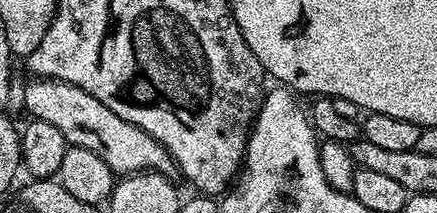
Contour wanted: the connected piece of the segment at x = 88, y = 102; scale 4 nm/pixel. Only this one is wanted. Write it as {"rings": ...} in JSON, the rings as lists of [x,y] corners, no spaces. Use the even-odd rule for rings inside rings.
{"rings":[[[34,77],[33,82],[25,86],[25,110],[30,119],[55,124],[59,132],[63,132],[65,141],[70,146],[88,148],[95,152],[95,156],[107,164],[107,168],[113,170],[114,175],[124,176],[138,174],[144,170],[153,170],[157,174],[170,176],[178,173],[177,164],[173,157],[143,128],[115,116],[107,104],[95,100],[91,92],[83,92],[75,84],[60,82],[54,78]]]}

